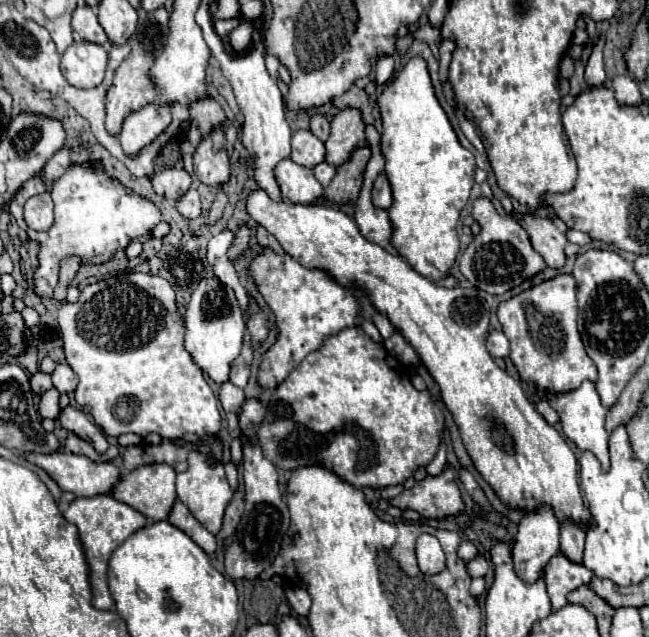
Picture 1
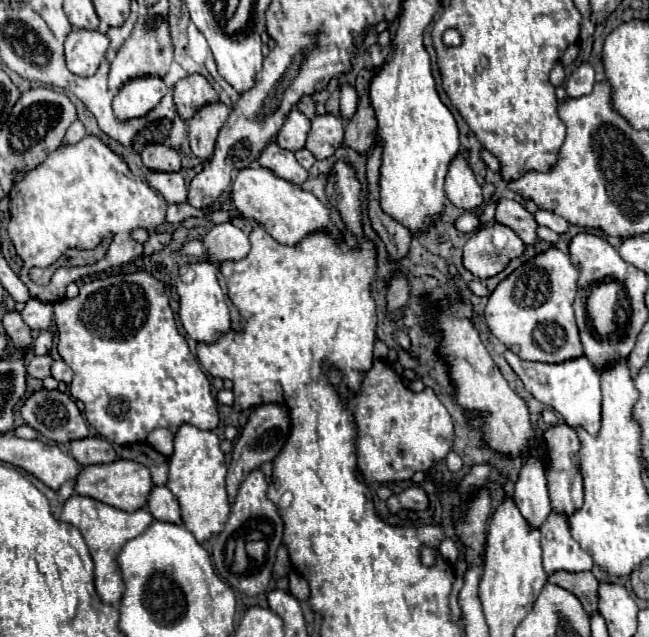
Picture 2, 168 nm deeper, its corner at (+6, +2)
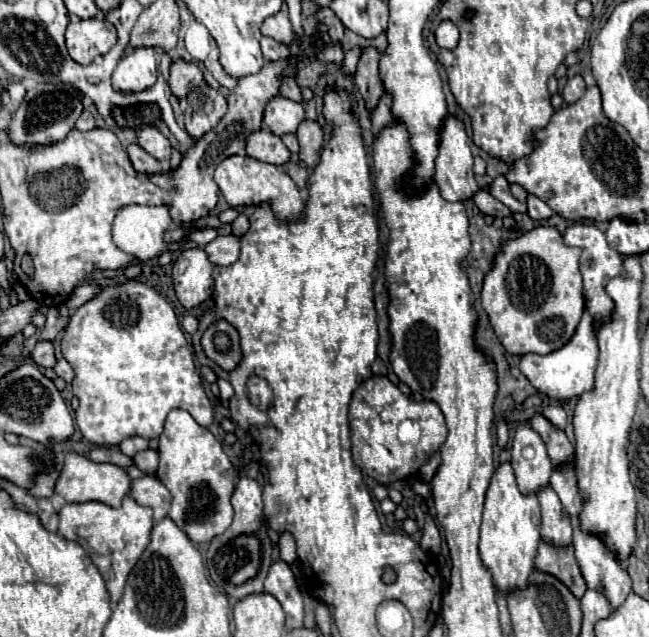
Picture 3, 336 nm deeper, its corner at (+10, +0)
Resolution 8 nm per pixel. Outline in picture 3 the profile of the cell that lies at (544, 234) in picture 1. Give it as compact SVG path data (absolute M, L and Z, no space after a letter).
M478 192L474 196L474 202L476 206L480 208L480 212L484 212L486 216L492 216L492 218L506 218L506 216L512 216L512 210L508 206L504 206L502 202L498 202L494 196L490 196L488 192Z

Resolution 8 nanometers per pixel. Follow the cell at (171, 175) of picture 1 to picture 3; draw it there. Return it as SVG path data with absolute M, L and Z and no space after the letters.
M144 128L144 130L140 130L140 134L138 134L138 146L144 148L158 162L170 160L172 146L170 146L168 138L162 136L162 132L158 132L156 128Z

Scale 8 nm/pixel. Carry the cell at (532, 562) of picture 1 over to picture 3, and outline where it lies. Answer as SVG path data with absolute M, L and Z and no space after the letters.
M528 424L518 426L512 444L512 468L522 494L538 494L548 486L552 464L544 442Z

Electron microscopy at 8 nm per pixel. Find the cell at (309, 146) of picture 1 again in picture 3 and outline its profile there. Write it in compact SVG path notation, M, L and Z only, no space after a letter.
M276 96L276 100L270 100L264 112L264 126L276 136L294 134L300 122L304 120L306 120L306 114L302 104L282 96Z

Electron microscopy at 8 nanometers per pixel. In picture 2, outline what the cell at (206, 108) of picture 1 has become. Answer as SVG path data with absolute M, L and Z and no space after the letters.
M190 74L174 84L174 104L182 120L190 120L200 106L214 102L216 98L216 90L200 74Z

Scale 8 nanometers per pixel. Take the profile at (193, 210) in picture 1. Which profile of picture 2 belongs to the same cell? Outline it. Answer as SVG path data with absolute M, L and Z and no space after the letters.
M146 170L144 176L148 178L148 184L158 190L168 204L174 202L186 202L188 186L180 172L158 172L158 170Z

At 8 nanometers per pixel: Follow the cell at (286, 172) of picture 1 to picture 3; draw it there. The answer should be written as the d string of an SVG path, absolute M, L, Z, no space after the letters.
M260 130L260 132L254 132L252 136L248 136L246 154L250 158L268 162L274 166L284 166L290 162L288 148L284 148L282 140L278 136L272 136L272 132L268 132L268 130Z

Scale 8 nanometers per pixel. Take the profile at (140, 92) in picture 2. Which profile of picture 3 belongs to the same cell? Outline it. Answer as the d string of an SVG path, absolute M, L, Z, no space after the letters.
M136 48L126 52L112 74L112 88L122 94L142 92L156 84L158 70L152 48Z

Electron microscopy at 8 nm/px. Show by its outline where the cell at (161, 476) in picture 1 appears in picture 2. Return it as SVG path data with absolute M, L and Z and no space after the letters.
M116 460L110 464L84 466L80 470L80 478L76 478L74 492L80 496L88 496L88 498L100 500L104 504L110 504L118 510L134 512L146 504L152 486L154 484L152 484L152 478L150 478L150 472L146 466L140 466L138 462L132 462L132 460Z

